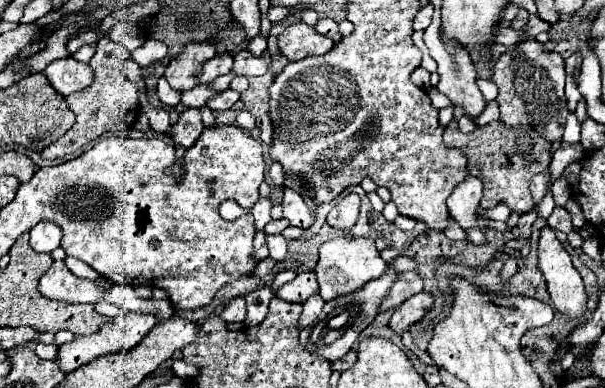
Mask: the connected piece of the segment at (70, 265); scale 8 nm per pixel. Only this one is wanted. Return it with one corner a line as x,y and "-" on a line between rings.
65,257
63,261
65,261
67,269
69,269
75,277
81,277
81,279
91,279
91,281
99,279
99,275
97,275
93,269
89,269
85,263
79,263
75,257

